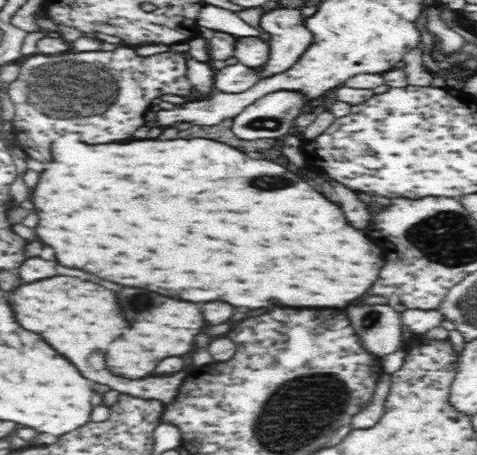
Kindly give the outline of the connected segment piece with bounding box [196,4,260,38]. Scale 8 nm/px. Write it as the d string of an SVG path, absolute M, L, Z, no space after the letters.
M204 4L199 10L197 20L200 26L210 30L220 30L232 36L256 37L260 32L247 22L244 22L236 13L218 8L218 6Z

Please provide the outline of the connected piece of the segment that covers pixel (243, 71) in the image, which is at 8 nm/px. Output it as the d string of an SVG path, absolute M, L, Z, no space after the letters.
M242 64L228 65L214 74L214 88L220 92L239 93L258 82L258 70Z

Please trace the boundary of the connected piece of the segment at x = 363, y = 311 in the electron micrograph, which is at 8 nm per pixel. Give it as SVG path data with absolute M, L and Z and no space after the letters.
M384 304L348 306L348 318L363 348L374 356L386 356L401 348L402 321L400 315Z

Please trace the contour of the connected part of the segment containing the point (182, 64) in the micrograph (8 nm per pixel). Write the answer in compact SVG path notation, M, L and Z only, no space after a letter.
M120 45L115 50L112 51L85 51L77 52L75 50L70 50L66 53L55 54L52 56L46 55L30 55L22 59L22 78L15 80L14 83L10 85L10 96L12 104L15 104L15 117L12 120L12 133L18 140L17 144L20 148L24 148L24 154L28 152L34 160L38 162L52 162L52 142L58 138L58 136L76 136L76 140L84 142L84 144L108 144L108 142L118 142L118 140L128 140L128 134L132 134L146 118L146 110L148 106L152 104L154 98L158 96L164 96L164 94L176 94L176 96L192 96L192 86L186 78L186 58L182 56L179 52L168 50L166 52L155 54L154 56L142 57L136 54L133 46Z

